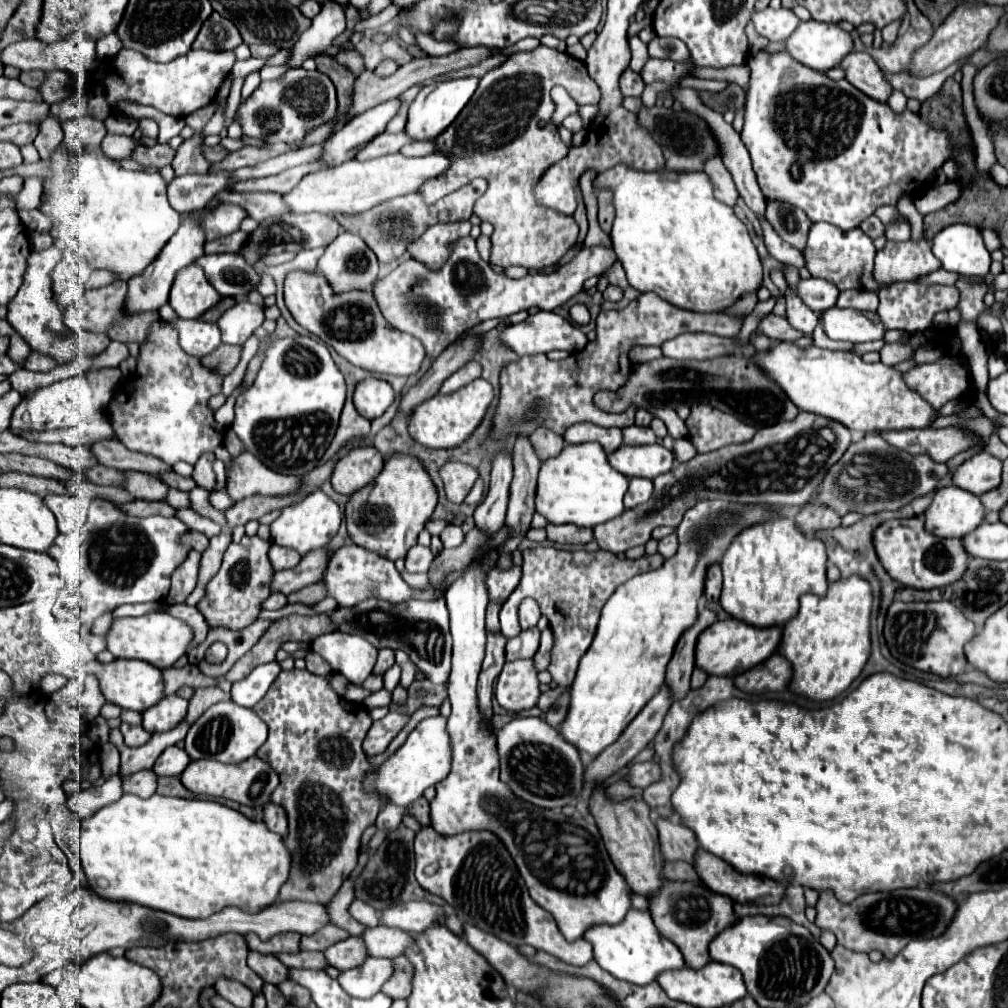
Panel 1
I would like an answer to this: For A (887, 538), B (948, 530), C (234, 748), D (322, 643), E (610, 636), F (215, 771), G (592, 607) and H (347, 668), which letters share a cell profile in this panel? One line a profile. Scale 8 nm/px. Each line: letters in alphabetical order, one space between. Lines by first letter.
A
B
C
D H
E
F
G

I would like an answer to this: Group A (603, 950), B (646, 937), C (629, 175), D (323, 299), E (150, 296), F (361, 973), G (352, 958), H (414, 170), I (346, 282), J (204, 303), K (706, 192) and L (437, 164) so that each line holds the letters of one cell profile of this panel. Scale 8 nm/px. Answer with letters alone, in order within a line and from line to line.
A B
C K
D
E
F
G
H L
I
J

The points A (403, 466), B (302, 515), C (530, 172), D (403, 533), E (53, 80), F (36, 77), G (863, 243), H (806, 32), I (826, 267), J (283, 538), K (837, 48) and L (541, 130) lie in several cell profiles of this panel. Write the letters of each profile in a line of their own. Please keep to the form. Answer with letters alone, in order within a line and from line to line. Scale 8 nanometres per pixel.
A D
B J
C L
E
F
G I
H K

